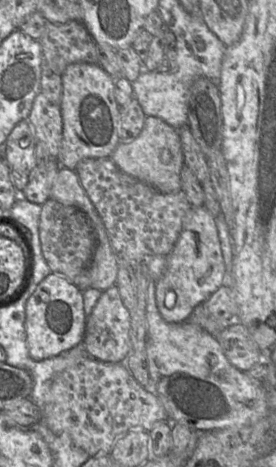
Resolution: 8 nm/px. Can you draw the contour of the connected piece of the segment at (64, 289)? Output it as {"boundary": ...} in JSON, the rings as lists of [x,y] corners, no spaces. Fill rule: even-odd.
{"boundary":[[[48,274],[26,303],[25,331],[29,355],[40,361],[57,356],[82,343],[87,316],[83,291],[64,276]]]}

